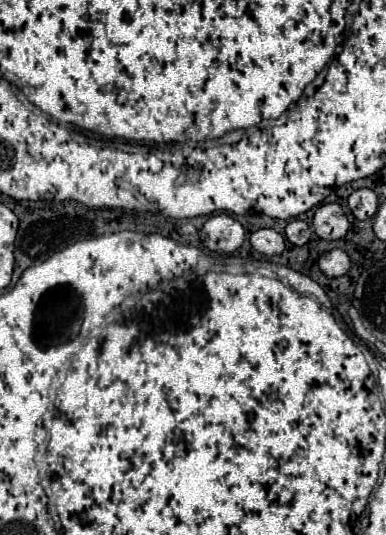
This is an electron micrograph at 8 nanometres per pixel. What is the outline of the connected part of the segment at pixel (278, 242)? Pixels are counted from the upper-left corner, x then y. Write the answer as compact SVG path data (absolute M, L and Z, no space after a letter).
M259 229L251 233L251 245L263 255L279 255L285 249L285 239L273 229Z

